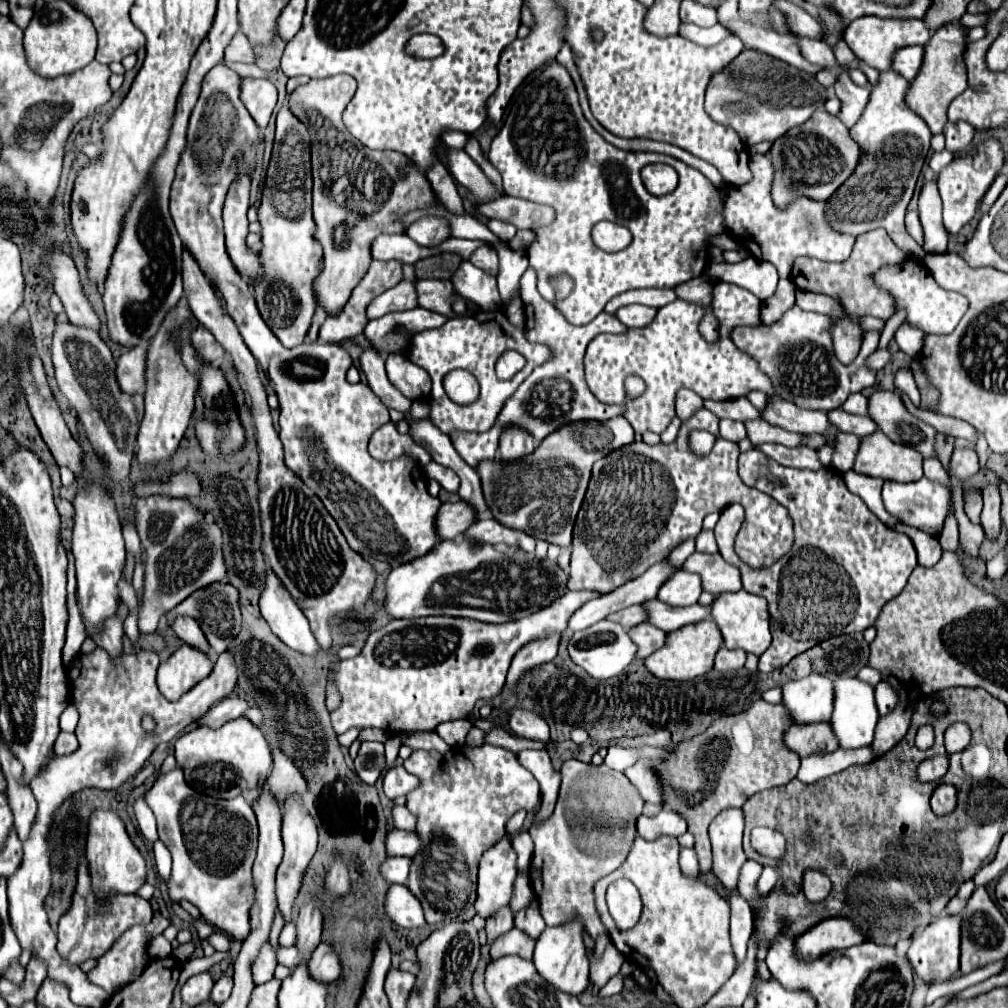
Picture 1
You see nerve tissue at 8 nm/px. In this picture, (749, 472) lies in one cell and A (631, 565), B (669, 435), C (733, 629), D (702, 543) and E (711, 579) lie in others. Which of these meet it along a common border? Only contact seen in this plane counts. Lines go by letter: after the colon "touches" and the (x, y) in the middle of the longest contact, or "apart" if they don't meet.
A: touches (743, 517)
B: apart
C: touches (769, 615)
D: touches (715, 541)
E: touches (734, 565)

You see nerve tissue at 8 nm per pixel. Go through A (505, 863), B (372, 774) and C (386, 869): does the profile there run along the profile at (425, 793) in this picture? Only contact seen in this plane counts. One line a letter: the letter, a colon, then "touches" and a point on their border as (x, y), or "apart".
A: touches (476, 885)
B: apart
C: touches (409, 871)

